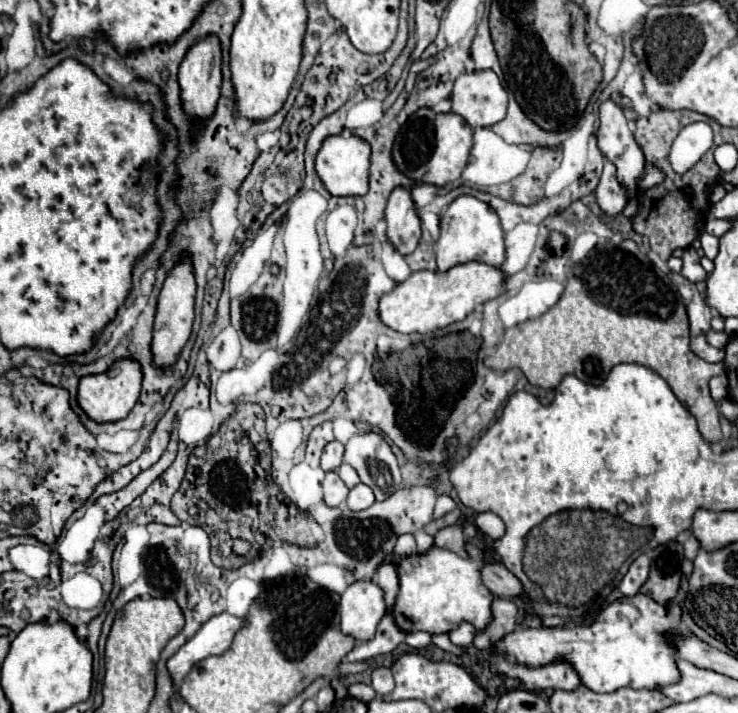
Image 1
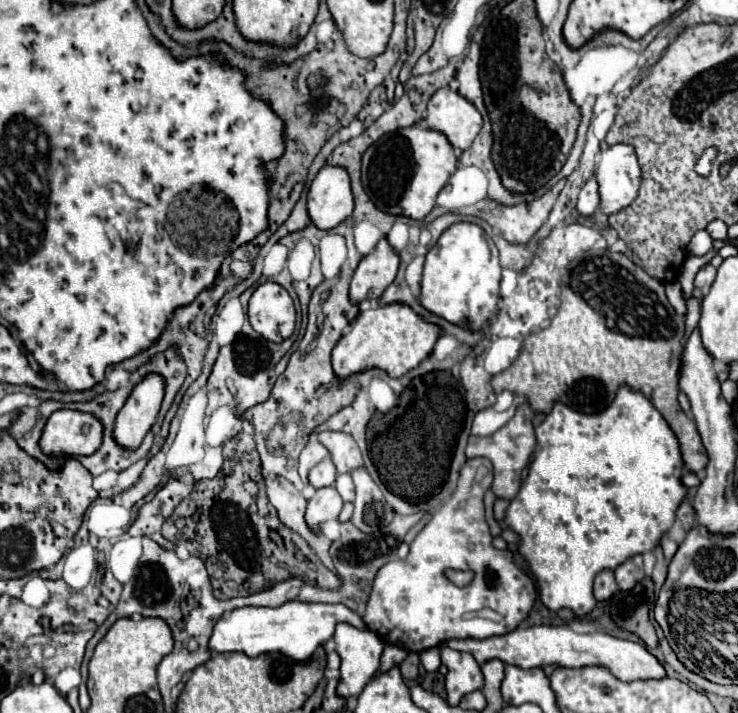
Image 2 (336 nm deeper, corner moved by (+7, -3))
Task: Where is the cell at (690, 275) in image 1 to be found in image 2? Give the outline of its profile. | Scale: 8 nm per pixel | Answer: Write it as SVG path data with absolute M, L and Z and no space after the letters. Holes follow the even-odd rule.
M707 263L705 267L701 267L699 269L699 273L697 273L697 277L695 277L695 287L707 287L707 285L711 285L713 283L713 279L715 279L715 267L711 265L711 263Z

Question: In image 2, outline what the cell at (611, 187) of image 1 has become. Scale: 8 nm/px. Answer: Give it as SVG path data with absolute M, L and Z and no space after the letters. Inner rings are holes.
M591 177L591 179L583 185L583 189L581 189L581 193L579 193L577 211L579 211L581 215L589 217L589 215L593 215L597 209L599 209L599 187L597 187L597 179Z

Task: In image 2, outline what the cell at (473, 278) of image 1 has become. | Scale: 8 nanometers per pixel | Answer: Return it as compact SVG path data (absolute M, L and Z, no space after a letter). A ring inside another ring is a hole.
M405 303L381 305L377 309L363 311L357 317L353 329L339 339L331 355L333 369L341 379L371 367L385 369L391 377L401 377L431 355L439 335L441 327L425 321L409 305Z

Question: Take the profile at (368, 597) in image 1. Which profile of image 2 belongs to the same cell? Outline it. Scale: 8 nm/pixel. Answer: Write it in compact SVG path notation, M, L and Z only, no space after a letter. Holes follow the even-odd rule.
M339 623L333 639L341 657L341 681L337 693L341 697L359 695L379 669L385 643L375 631L357 629L349 623Z

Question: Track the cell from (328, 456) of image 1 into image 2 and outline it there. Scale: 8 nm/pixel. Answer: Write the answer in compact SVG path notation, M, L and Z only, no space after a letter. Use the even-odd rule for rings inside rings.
M323 459L321 463L317 463L311 471L309 471L309 483L319 489L319 487L329 487L335 483L337 477L337 469L331 463L331 459Z

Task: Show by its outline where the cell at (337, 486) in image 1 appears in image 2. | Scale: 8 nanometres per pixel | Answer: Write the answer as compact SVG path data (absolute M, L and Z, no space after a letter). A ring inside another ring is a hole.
M333 485L331 487L321 487L321 489L317 489L315 497L309 501L305 519L307 519L309 527L317 531L323 521L337 519L337 515L341 513L341 507L343 507L343 499L335 491L335 487Z

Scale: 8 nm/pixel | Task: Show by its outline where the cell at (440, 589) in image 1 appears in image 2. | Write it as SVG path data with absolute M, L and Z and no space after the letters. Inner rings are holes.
M467 459L455 493L417 533L409 555L389 561L377 571L363 621L385 643L421 653L439 647L447 639L487 639L505 635L527 617L537 589L515 565L511 551L499 551L491 545L483 509L483 495L491 487L491 481L493 467L489 459ZM447 569L473 571L475 579L467 587L457 587L445 577ZM483 607L503 613L503 621L463 619L465 613Z

